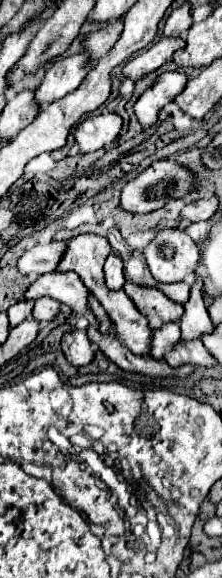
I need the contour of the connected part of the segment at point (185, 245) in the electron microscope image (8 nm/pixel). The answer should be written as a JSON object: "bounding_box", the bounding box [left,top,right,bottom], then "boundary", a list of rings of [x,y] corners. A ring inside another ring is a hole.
{"bounding_box":[143,228,199,282],"boundary":[[[165,228],[143,250],[147,266],[157,282],[183,282],[199,266],[197,244],[179,228]]]}

